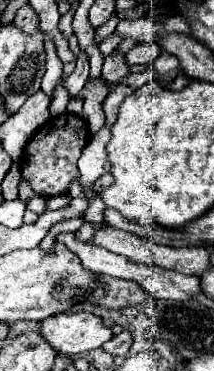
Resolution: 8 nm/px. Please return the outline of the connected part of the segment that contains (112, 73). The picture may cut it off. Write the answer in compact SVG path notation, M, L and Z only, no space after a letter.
M114 51L110 57L104 59L104 67L102 67L102 81L110 85L110 89L114 89L124 77L128 75L128 65L124 63L124 55Z

